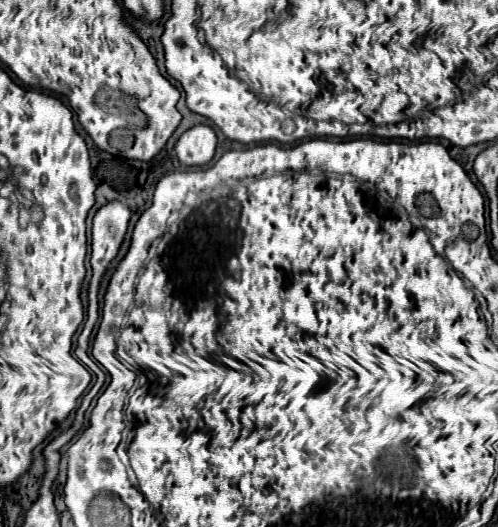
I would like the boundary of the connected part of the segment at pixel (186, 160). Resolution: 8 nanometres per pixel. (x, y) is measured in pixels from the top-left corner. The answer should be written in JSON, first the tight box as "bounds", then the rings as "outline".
{"bounds":[176,125,216,167],"outline":[[[196,125],[188,129],[176,143],[176,155],[180,163],[188,167],[206,165],[216,151],[216,133],[208,125]]]}

